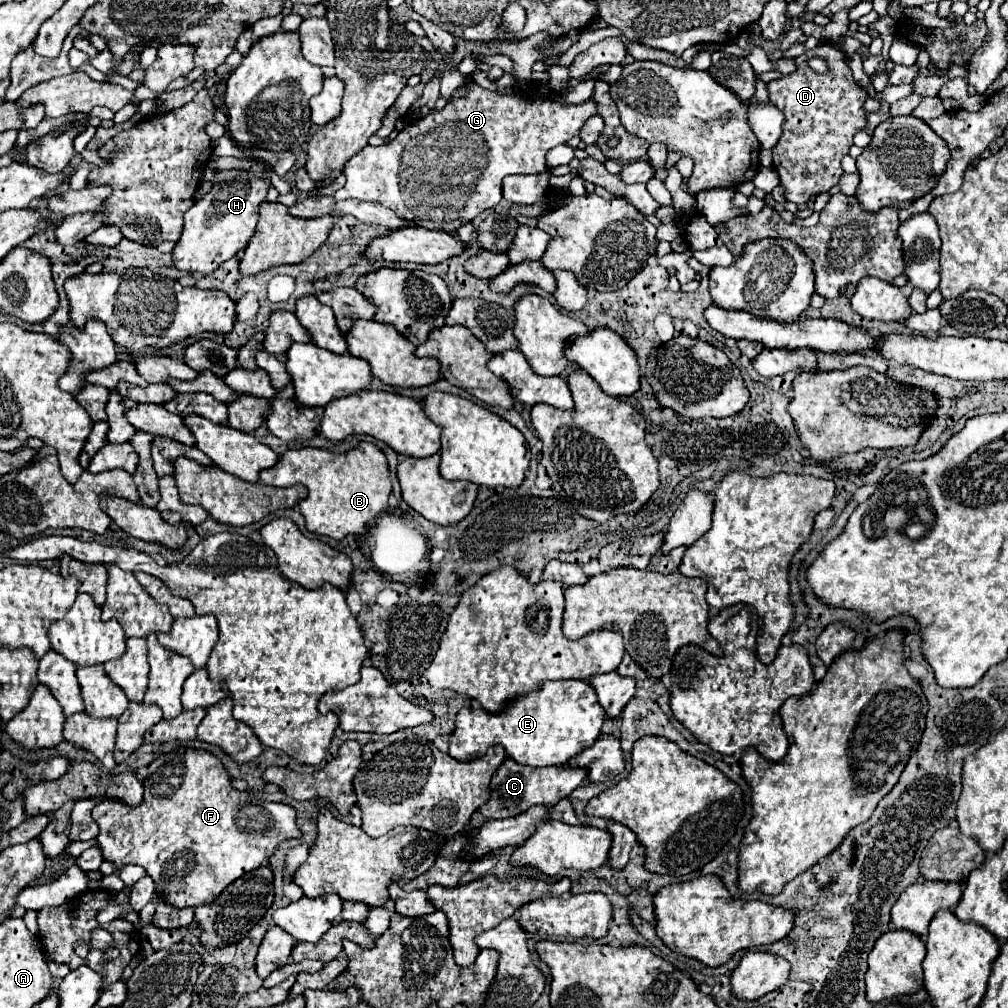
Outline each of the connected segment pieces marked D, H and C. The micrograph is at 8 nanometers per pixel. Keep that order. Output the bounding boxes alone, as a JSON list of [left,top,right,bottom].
[[768,41,866,205],[172,163,272,273],[478,759,588,819]]

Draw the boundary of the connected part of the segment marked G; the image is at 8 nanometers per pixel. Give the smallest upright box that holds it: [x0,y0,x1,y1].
[334,83,598,231]

